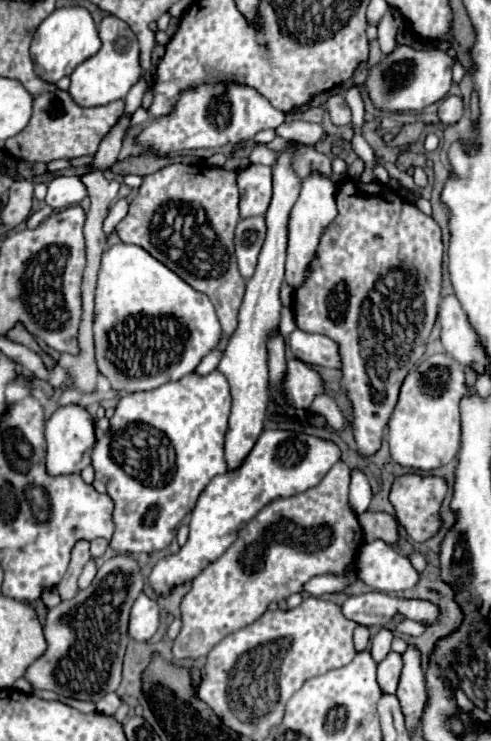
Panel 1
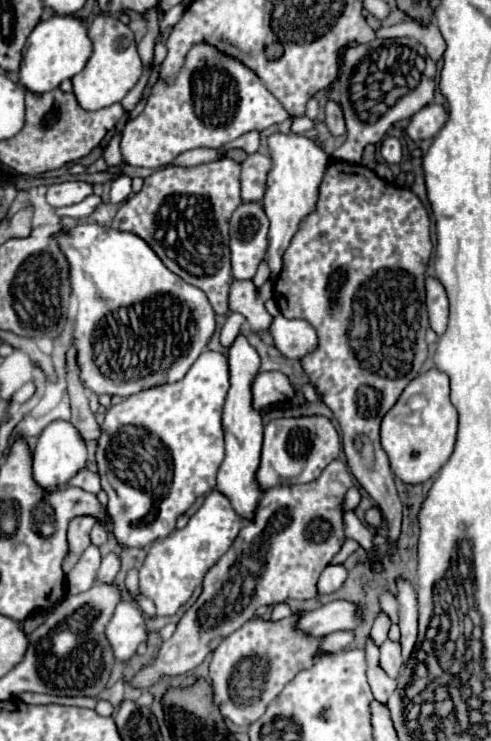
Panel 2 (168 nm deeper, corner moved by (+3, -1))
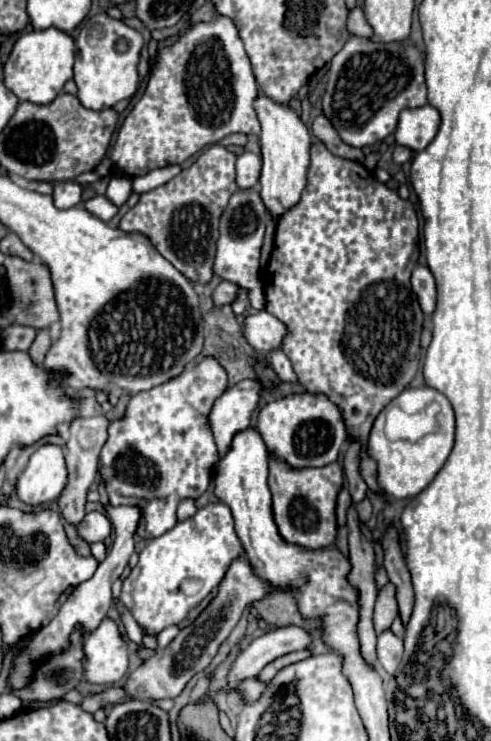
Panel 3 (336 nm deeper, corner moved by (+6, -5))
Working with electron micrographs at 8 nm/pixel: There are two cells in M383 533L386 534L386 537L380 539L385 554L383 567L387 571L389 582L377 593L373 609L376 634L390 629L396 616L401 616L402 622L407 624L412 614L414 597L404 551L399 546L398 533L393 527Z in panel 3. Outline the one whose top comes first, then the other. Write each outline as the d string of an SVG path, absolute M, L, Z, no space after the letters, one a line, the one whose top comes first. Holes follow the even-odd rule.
M390 527L384 530L386 537L381 537L384 560L383 567L387 571L389 582L396 586L396 599L399 607L399 616L407 624L412 614L414 592L408 567L406 567L404 551L399 546L398 533Z
M388 582L377 593L373 609L373 626L376 634L390 629L396 616L399 616L396 592L394 583Z

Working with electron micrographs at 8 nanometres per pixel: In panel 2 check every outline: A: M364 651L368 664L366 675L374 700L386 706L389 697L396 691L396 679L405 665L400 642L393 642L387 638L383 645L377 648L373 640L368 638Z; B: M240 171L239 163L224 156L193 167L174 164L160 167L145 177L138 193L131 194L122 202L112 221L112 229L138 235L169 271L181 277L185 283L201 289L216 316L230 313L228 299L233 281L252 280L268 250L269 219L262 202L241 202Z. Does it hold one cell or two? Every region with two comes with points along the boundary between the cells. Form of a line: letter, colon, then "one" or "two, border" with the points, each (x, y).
A: two, border (380, 648), (378, 666), (387, 675), (395, 679)
B: two, border (241, 202), (232, 212), (228, 222), (228, 248), (231, 273), (236, 279)

